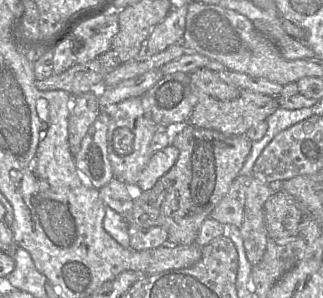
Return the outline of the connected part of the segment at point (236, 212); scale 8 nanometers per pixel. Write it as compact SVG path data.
M239 175L209 216L222 225L234 225L239 229L247 258L252 266L261 261L266 249L267 230L264 222L264 204L274 192L268 183L256 179L253 175Z

